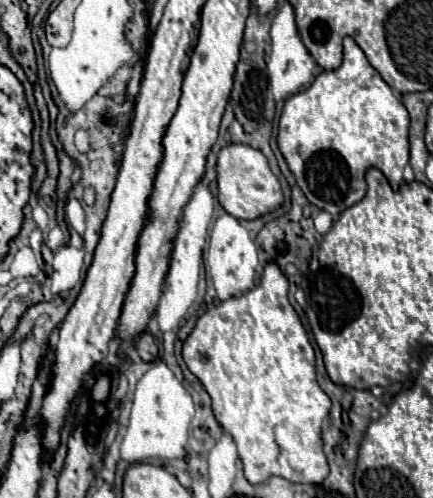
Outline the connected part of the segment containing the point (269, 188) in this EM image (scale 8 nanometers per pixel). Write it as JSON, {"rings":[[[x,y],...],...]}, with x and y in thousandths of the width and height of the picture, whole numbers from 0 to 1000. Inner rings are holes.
{"rings":[[[536,287],[508,299],[499,323],[499,371],[508,412],[545,440],[591,440],[651,412],[651,380],[637,351],[628,351],[605,303],[577,291]]]}

